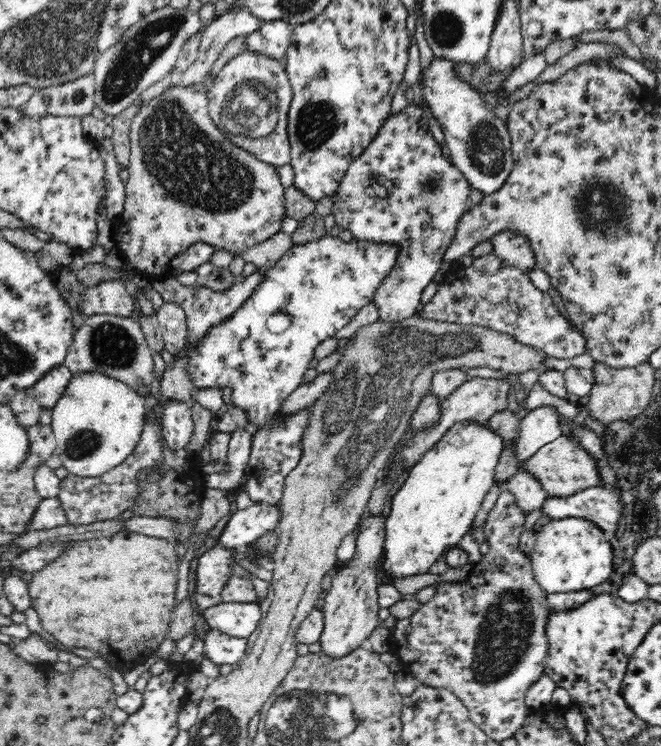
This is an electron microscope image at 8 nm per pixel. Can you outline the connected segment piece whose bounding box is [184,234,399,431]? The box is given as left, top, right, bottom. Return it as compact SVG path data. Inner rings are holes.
M329 234L320 237L316 241L307 242L301 245L294 245L291 249L288 249L280 257L280 260L271 268L266 271L265 279L254 288L254 292L248 296L248 300L245 300L240 304L240 308L236 312L232 312L224 322L214 326L208 333L204 334L202 338L198 338L196 342L190 342L185 346L186 353L186 364L184 364L184 369L192 383L200 390L201 388L216 388L222 390L223 388L232 388L232 405L238 408L243 408L246 414L250 416L250 429L252 431L255 428L260 428L270 416L274 416L278 410L280 410L280 405L286 400L287 396L290 396L301 384L305 372L310 368L310 361L313 359L316 347L324 340L332 338L339 330L344 328L351 320L351 318L366 304L372 302L374 294L376 294L376 288L382 284L384 278L388 276L388 273L395 267L397 258L399 255L399 246L397 244L386 244L386 243L376 243L370 241L353 240L352 242L344 242L340 237L332 237ZM272 314L290 314L292 316L292 324L289 328L286 328L284 332L274 333L270 332L270 328L267 328L266 323L268 318Z

